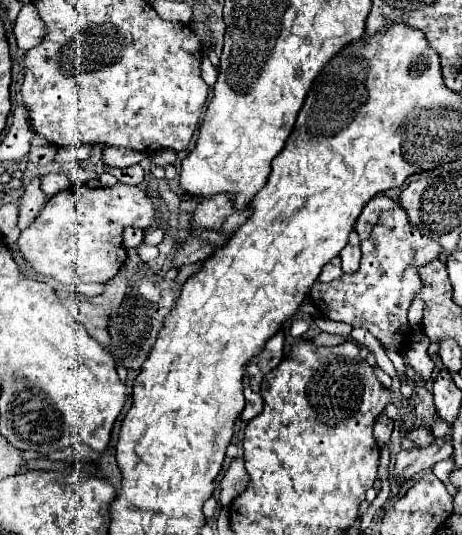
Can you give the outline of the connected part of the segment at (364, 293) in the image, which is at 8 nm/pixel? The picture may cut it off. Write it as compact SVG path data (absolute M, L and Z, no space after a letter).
M382 194L364 206L354 230L358 232L362 248L360 270L354 274L342 274L342 278L328 284L316 282L310 288L310 298L324 318L346 322L350 326L362 326L374 338L384 342L388 350L398 352L408 344L410 326L406 314L416 292L422 288L416 268L418 264L422 266L422 262L436 260L440 246L430 236L414 230L402 206Z

